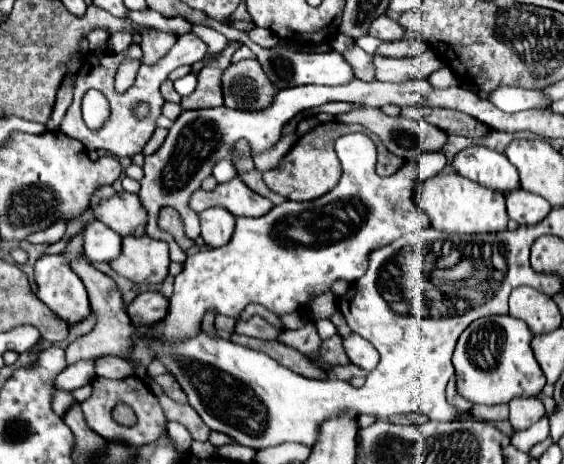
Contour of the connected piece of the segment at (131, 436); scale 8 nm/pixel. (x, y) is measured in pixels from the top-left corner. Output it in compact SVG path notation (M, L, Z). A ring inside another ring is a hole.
M128 376L128 378L122 378L122 380L96 378L92 382L92 388L94 388L92 396L88 400L84 400L80 406L82 406L82 412L86 416L88 426L94 432L98 432L102 438L106 438L106 440L120 440L122 444L128 444L128 446L136 448L136 446L154 442L162 434L162 430L166 428L168 421L164 416L164 412L160 412L160 402L150 392L150 388L144 384L144 380L140 380L138 376ZM116 402L126 402L126 404L130 404L134 408L134 412L138 416L138 424L136 426L124 428L124 426L116 424L110 418L110 404L116 404Z

